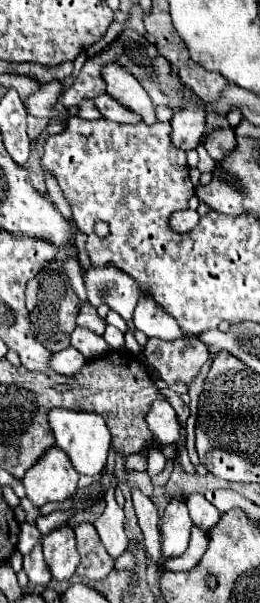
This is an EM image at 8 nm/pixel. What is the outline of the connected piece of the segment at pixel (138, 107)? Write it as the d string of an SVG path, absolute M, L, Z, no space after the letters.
M106 64L102 68L104 80L106 80L106 92L118 100L126 110L134 112L142 118L142 122L148 126L156 124L156 112L150 102L150 96L140 86L140 82L128 74L120 64Z

